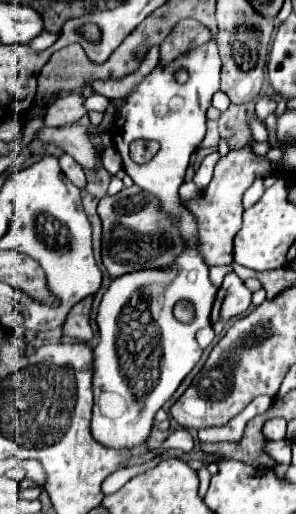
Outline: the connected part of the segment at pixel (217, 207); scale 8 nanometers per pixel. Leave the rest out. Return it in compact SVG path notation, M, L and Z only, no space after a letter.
M244 147L240 151L230 151L224 159L216 163L214 177L210 185L202 191L200 197L182 201L182 205L194 215L198 225L198 251L202 253L202 259L206 265L230 265L232 263L232 245L234 237L242 227L242 195L244 191L254 183L258 175L270 175L270 161L264 157L258 157L250 151L250 147Z

